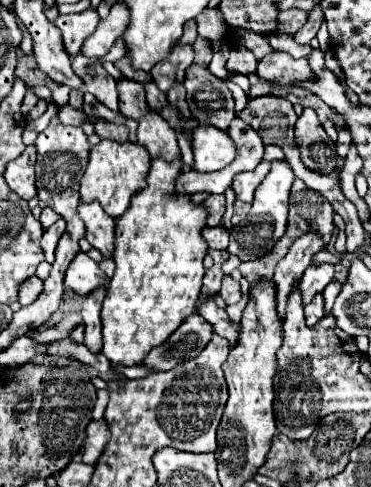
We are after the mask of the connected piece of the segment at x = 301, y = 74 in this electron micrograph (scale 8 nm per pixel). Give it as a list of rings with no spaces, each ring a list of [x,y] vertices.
[[[273,50],[257,62],[257,76],[267,80],[279,80],[283,84],[315,78],[305,58],[293,58],[291,54],[279,50]]]

